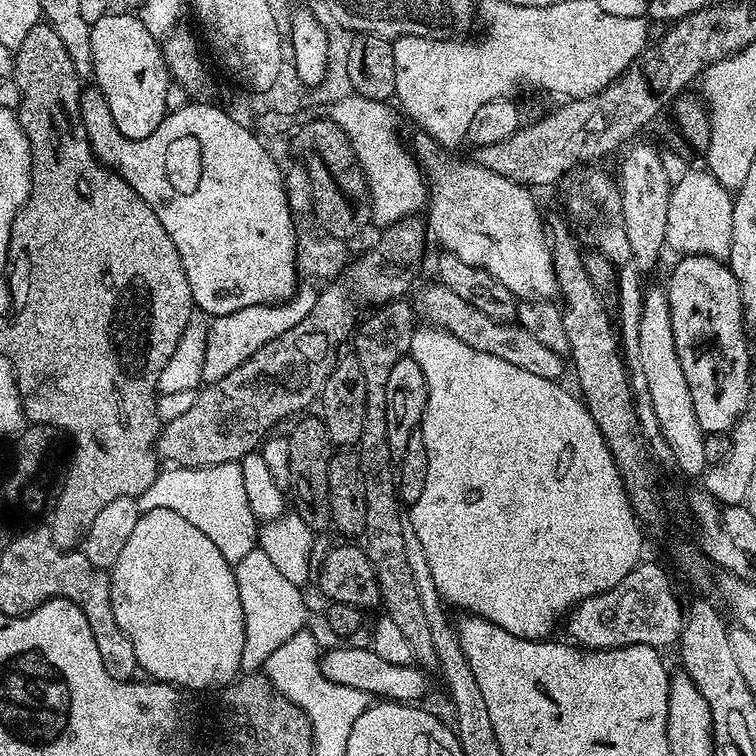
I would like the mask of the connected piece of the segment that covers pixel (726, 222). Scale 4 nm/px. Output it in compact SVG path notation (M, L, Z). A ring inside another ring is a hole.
M707 170L684 172L675 177L670 207L666 209L665 245L680 256L705 256L727 262L734 230L733 199L733 193L721 186Z

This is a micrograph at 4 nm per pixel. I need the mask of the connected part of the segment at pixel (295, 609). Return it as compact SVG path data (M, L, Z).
M257 546L234 566L238 582L238 600L242 602L244 619L244 641L242 642L242 662L240 672L256 674L263 669L264 663L294 634L305 631L308 620L308 604L304 601L302 588L290 582L270 562L269 555Z

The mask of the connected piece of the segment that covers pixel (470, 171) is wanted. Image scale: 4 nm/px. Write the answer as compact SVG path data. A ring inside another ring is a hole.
M417 131L415 135L411 147L418 153L427 183L430 185L430 195L426 200L426 224L431 235L432 232L436 235L437 242L441 244L439 247L450 254L458 254L462 262L478 266L478 270L486 270L490 278L498 278L498 282L502 282L502 286L506 286L506 290L510 290L513 296L521 301L552 300L558 289L550 232L546 227L546 220L544 224L543 218L540 217L540 208L531 196L533 193L525 185L502 174L494 174L494 170L486 170L467 159L451 160L448 157L451 155L441 148L438 142L434 142L434 138L422 131Z

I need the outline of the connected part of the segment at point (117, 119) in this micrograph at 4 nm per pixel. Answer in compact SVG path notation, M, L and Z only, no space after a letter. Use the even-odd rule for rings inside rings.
M109 11L92 24L92 76L108 103L111 127L118 129L127 140L141 140L150 138L150 134L158 130L158 126L170 111L170 77L161 41L151 36L139 15L119 11Z

